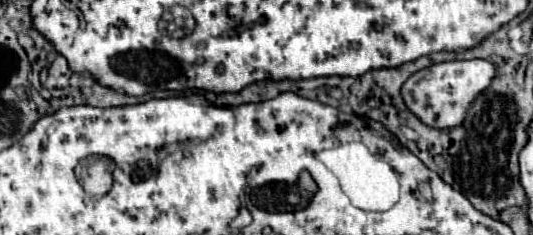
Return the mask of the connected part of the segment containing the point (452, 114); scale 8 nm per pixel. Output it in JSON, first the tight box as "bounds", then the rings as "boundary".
{"bounds":[402,60,498,130],"boundary":[[[454,60],[432,64],[412,74],[402,86],[402,98],[408,110],[426,126],[438,130],[452,130],[464,124],[470,106],[484,94],[484,90],[498,76],[498,68],[488,60]]]}

